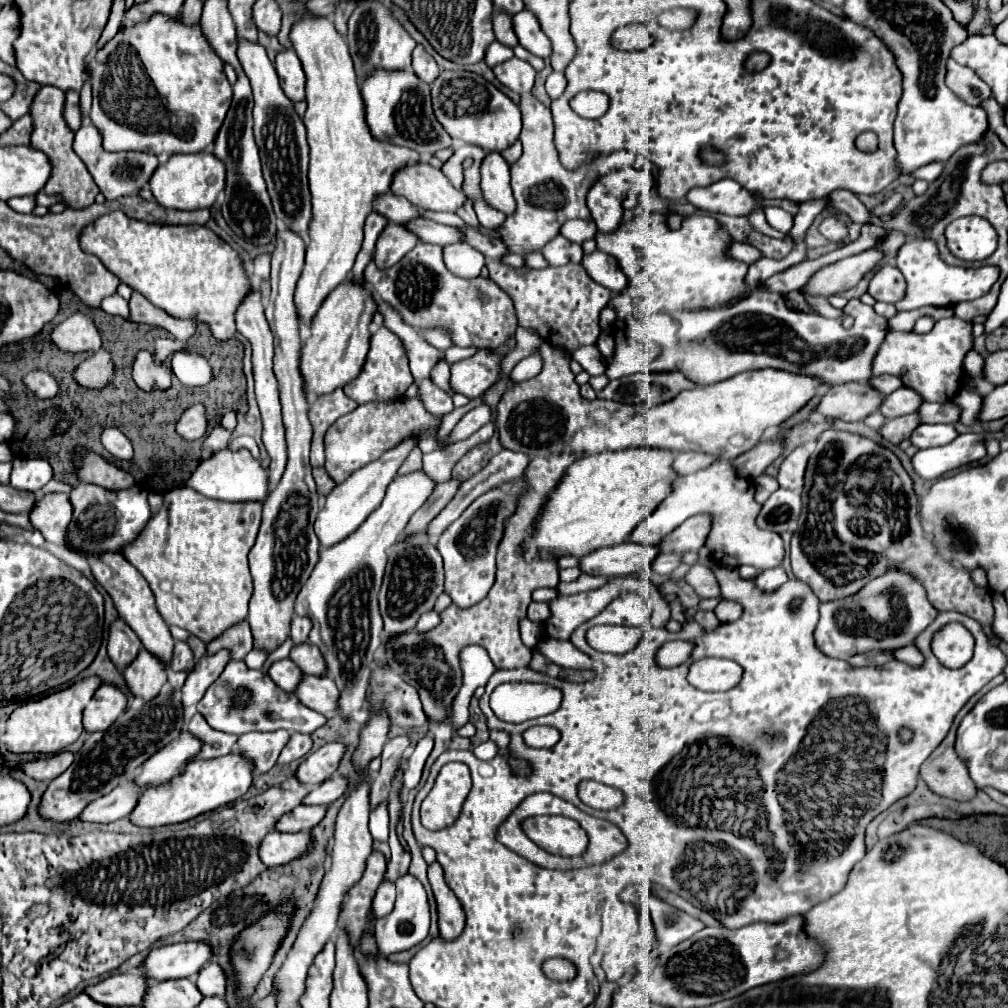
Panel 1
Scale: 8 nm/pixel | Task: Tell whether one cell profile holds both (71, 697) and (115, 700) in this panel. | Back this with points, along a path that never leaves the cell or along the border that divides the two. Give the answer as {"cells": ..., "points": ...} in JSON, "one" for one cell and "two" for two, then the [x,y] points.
{"cells":"two","points":[[84,734],[82,724],[83,711],[90,703],[94,692],[101,686],[101,683]]}

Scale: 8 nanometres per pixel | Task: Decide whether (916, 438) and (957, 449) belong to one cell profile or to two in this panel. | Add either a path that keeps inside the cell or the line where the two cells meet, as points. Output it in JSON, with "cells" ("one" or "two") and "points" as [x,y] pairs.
{"cells":"two","points":[[918,449],[945,446],[946,444],[949,444],[952,440],[955,440],[959,436],[959,433],[961,431]]}

